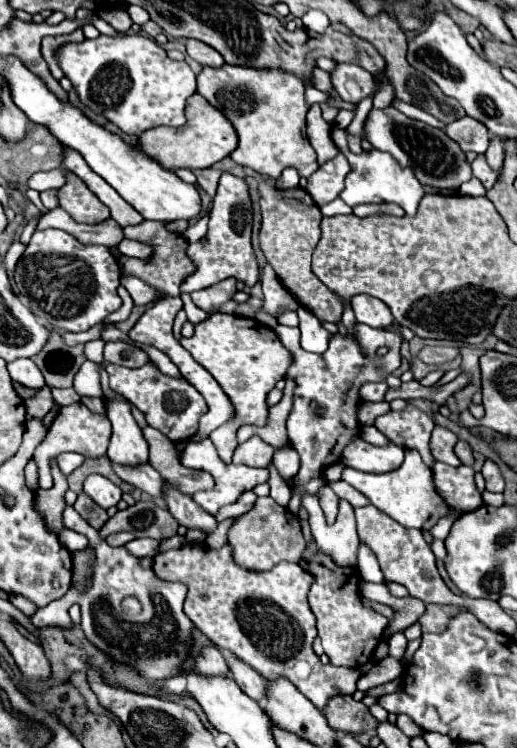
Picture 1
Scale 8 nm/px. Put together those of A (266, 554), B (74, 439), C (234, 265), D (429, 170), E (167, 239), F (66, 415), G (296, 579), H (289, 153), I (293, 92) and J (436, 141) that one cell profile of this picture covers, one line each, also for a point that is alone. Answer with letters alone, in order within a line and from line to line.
A
B F
C
D J
E
G
H I

